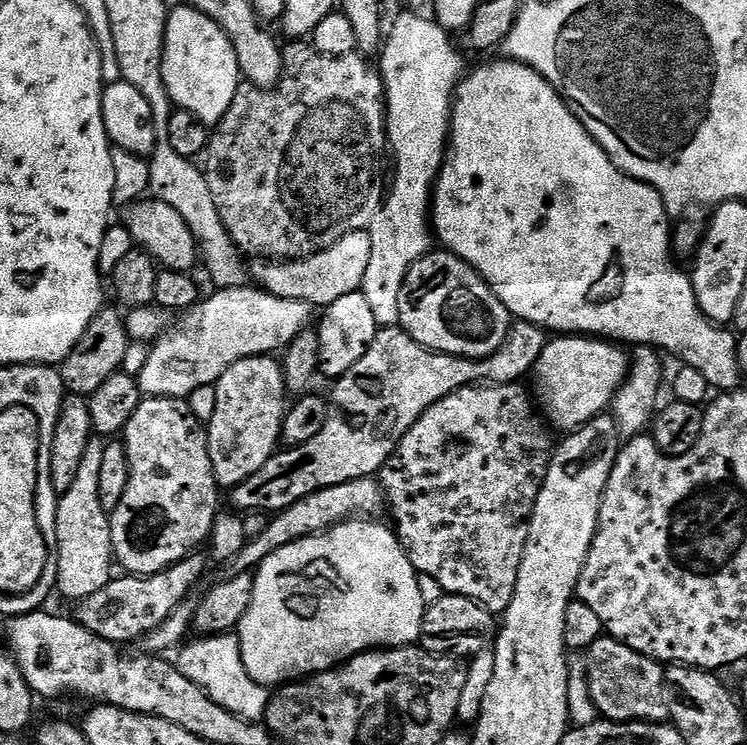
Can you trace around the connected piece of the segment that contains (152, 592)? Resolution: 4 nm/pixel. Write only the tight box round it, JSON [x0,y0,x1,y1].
[74,554,204,646]

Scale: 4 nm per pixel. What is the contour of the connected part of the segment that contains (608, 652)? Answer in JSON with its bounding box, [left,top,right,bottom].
[586,634,670,724]

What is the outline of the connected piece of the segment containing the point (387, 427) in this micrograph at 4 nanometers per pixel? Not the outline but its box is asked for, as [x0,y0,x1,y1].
[231,320,550,514]

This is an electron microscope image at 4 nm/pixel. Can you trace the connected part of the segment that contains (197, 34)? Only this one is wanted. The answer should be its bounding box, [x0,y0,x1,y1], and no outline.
[160,6,242,126]

